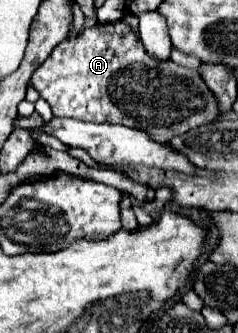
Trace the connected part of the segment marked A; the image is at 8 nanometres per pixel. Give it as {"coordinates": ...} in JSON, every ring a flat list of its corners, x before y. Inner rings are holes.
{"coordinates":[[95,24,77,38,55,46,45,64,31,76,33,86,45,98,55,116,77,118,83,122,109,122,143,128,155,140,171,140,217,114,217,102,199,72,191,72,175,62,157,64,147,56,141,40,127,32,127,24]]}

